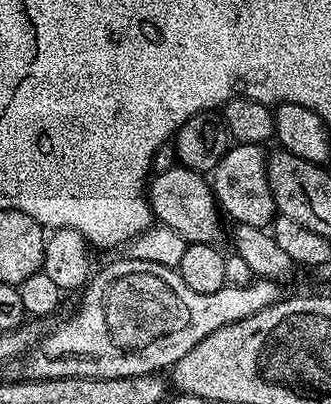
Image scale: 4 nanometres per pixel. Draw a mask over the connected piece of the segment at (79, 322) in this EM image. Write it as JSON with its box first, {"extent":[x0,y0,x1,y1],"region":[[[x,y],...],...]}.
{"extent":[20,256,283,381],"region":[[[126,256],[124,260],[113,261],[106,269],[98,268],[92,274],[89,284],[80,294],[81,306],[54,333],[47,334],[41,343],[39,341],[36,347],[30,348],[27,356],[20,362],[22,378],[30,381],[60,377],[115,379],[144,373],[160,374],[179,359],[183,359],[183,355],[187,355],[187,351],[191,351],[195,343],[207,339],[211,331],[219,331],[219,327],[230,325],[239,319],[247,319],[271,307],[283,297],[282,286],[266,279],[254,279],[248,285],[227,283],[219,291],[211,291],[211,295],[199,295],[199,291],[191,291],[191,287],[183,283],[176,268],[140,261],[131,256]]]}

